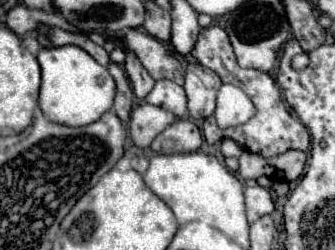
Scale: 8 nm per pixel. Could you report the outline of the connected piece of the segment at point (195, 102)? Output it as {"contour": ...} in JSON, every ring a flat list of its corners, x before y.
{"contour":[[190,63,186,67,184,91,188,93,188,111,192,119,206,119,214,113,220,85,220,77,212,69,206,69,198,63]]}

